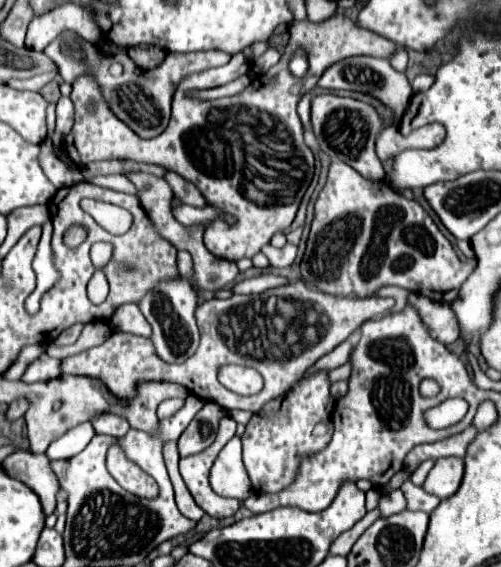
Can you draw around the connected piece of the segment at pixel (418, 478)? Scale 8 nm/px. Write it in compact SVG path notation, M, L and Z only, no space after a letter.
M425 460L425 462L411 474L411 482L417 484L417 486L423 486L423 482L425 482L425 478L427 478L427 474L429 474L431 468L433 468L433 460Z

